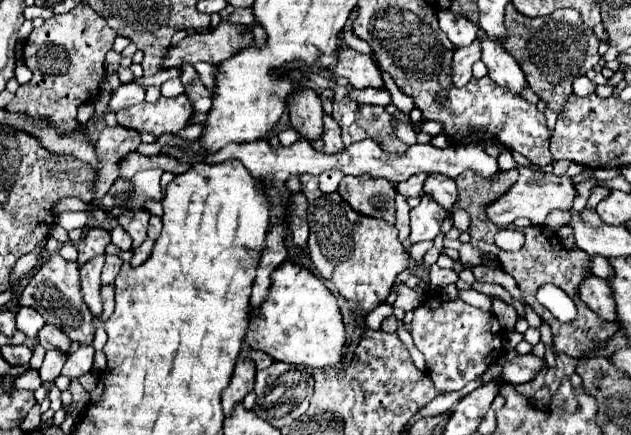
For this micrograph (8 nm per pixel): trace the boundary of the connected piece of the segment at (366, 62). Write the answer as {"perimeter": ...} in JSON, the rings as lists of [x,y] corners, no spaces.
{"perimeter":[[[342,44],[338,48],[338,62],[332,68],[332,74],[346,78],[350,82],[350,86],[354,86],[354,88],[366,88],[366,86],[382,88],[384,86],[382,72],[376,66],[376,62],[372,60],[372,56],[360,54],[346,44]]]}

